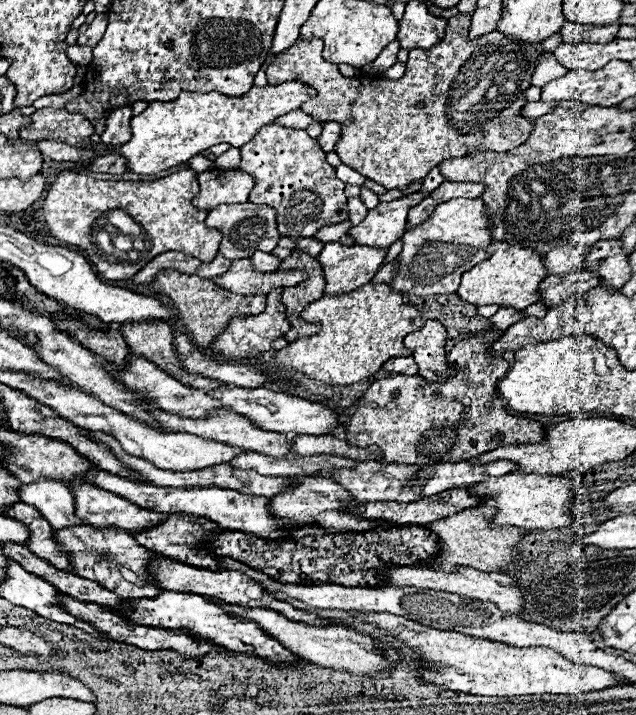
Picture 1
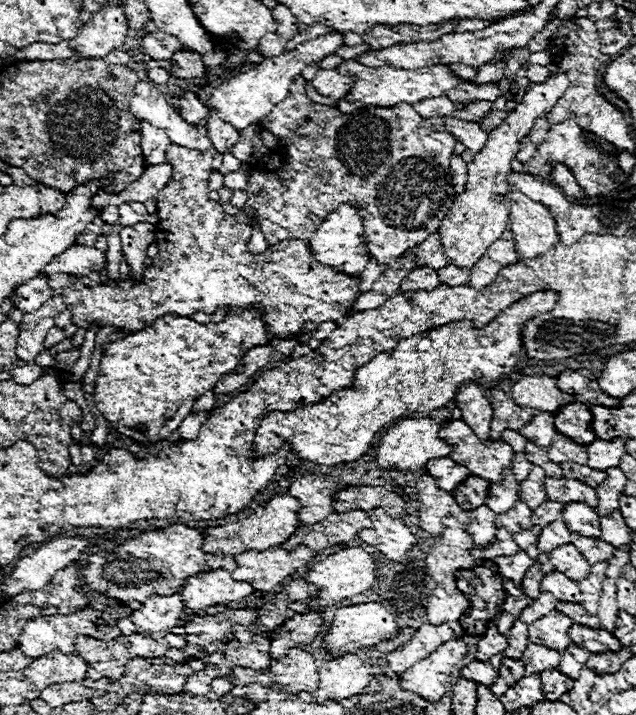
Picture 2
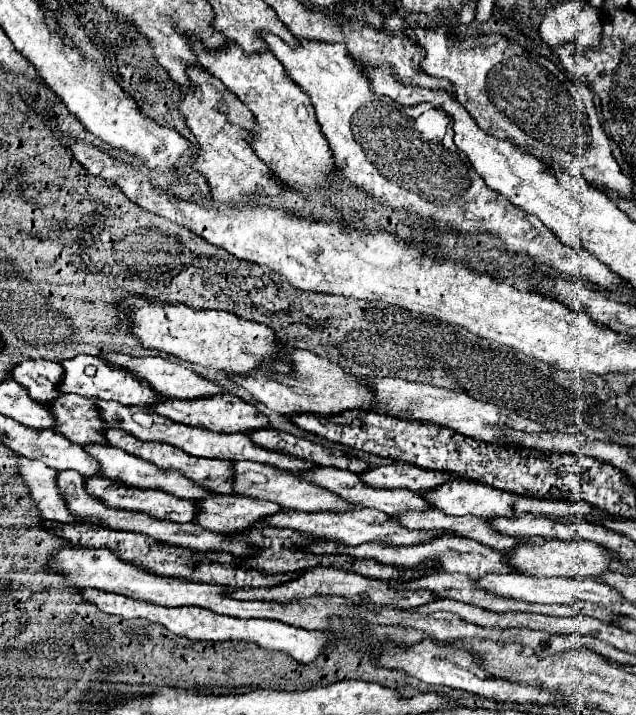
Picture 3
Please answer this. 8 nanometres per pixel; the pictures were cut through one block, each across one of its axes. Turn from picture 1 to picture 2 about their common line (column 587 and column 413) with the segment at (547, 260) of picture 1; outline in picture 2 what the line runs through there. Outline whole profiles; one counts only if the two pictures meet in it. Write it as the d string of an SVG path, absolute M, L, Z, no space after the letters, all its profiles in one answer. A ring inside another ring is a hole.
M436 232L429 235L422 244L418 244L418 248L412 248L412 252L414 252L414 260L418 266L430 266L430 268L438 270L438 268L450 264L450 260L444 254L440 236Z

